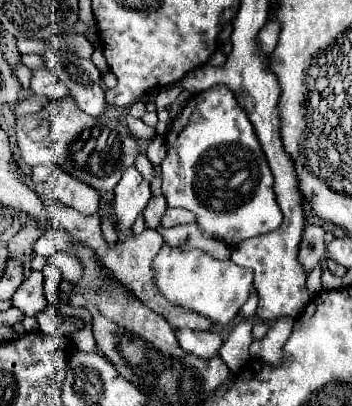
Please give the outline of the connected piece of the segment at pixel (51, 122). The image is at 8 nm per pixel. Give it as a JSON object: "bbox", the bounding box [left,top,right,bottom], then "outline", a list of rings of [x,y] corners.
{"bbox":[16,99,138,191],"outline":[[[74,99],[52,101],[38,113],[20,117],[16,121],[16,137],[20,157],[28,167],[56,165],[96,191],[112,191],[126,167],[130,167],[138,155],[136,139],[120,121],[116,127],[116,121],[110,117],[94,119],[86,115]]]}

